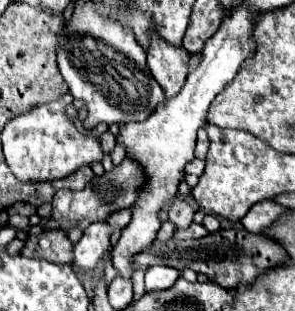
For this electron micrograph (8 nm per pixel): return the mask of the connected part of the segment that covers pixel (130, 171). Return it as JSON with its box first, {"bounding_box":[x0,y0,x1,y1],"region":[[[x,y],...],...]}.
{"bounding_box":[46,157,146,229],"region":[[[126,157],[110,173],[104,173],[102,177],[94,177],[82,191],[58,189],[58,193],[54,195],[54,201],[52,201],[54,221],[48,221],[46,229],[68,229],[68,227],[86,229],[90,223],[106,221],[106,217],[110,217],[112,213],[130,209],[138,201],[144,185],[146,185],[146,171],[140,167],[140,161],[134,157]]]}

